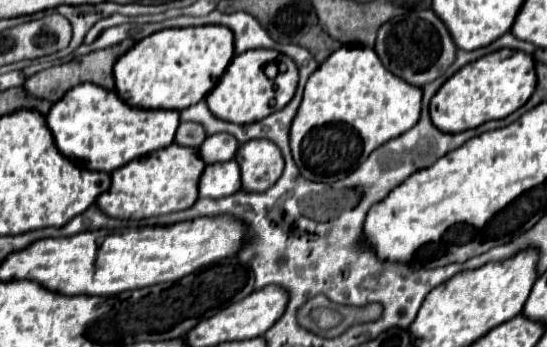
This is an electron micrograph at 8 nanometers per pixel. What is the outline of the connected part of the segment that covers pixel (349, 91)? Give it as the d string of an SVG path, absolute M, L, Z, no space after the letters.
M342 44L308 78L304 100L290 128L290 148L300 174L316 182L336 182L352 174L378 146L416 126L422 90L394 78L372 48Z

